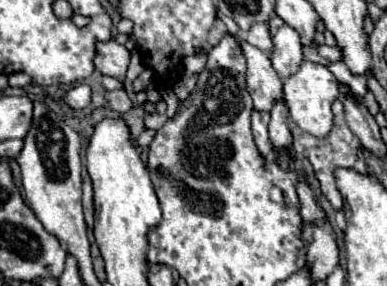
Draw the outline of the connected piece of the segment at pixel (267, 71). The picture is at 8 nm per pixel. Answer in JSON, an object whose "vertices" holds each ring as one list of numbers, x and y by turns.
{"vertices":[[242,42,242,50,248,60,246,84,248,84,248,92,254,100,254,110,270,112,274,102,284,102,282,82,280,82,276,70,270,66,270,58,266,52,258,50,256,46,250,46,248,42]]}

